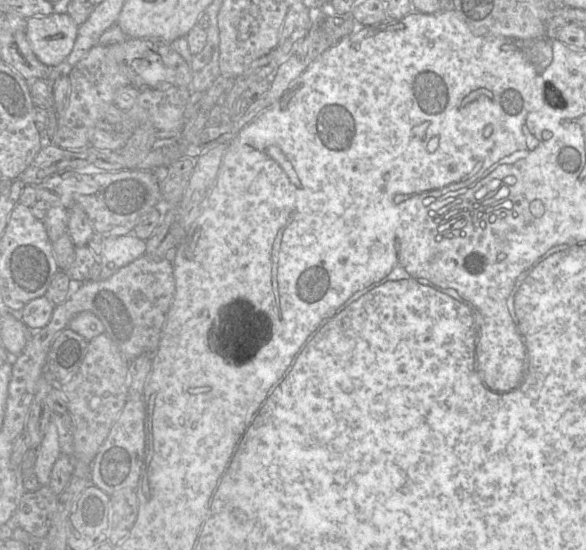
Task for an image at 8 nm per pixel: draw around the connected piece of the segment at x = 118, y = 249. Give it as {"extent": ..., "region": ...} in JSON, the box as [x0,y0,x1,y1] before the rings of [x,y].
{"extent":[98,234,146,280],"region":[[[133,234],[103,238],[98,262],[101,266],[99,280],[105,280],[145,254],[146,241]]]}

